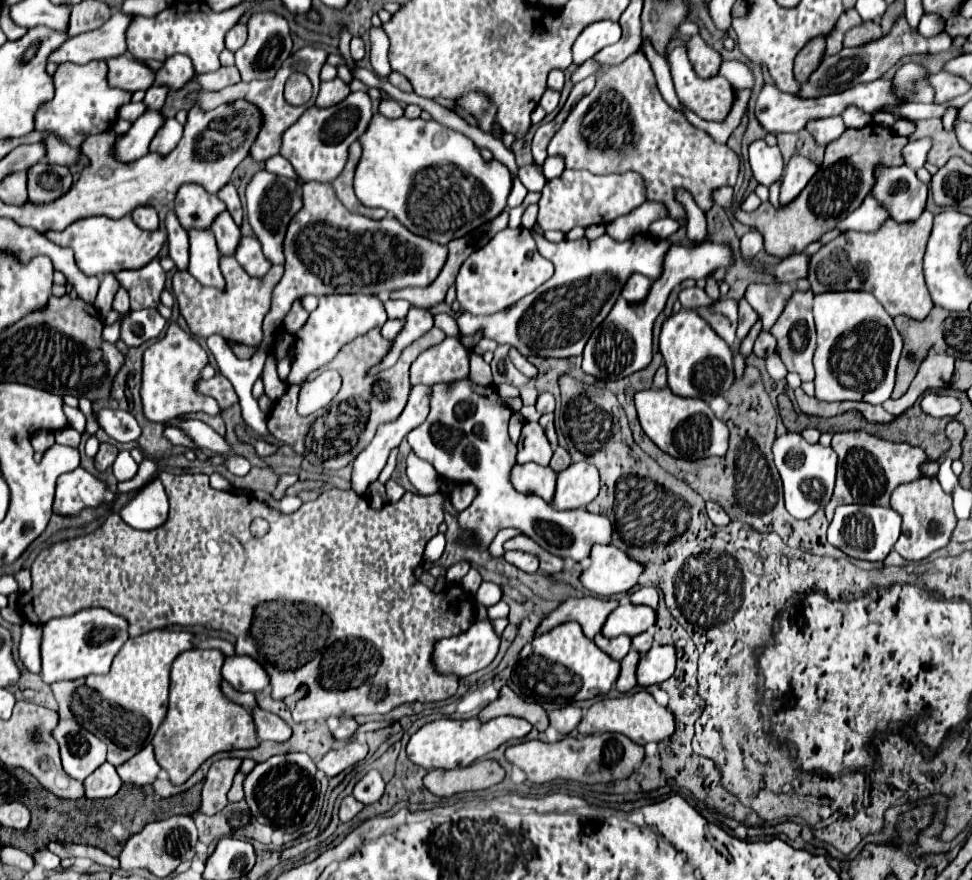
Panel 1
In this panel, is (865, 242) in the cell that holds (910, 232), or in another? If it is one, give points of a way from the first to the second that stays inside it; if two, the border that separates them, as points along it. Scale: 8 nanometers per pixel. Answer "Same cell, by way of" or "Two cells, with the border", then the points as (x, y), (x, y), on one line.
Same cell, by way of (888, 239)

